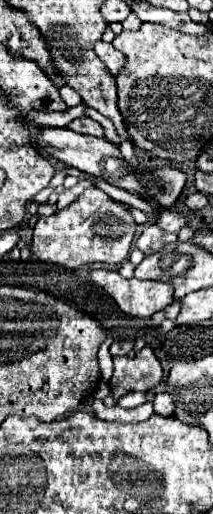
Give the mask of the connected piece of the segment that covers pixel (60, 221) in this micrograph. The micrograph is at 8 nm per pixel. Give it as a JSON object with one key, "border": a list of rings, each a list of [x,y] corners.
{"border":[[[87,188],[73,204],[51,216],[41,216],[33,230],[31,252],[51,264],[63,268],[79,268],[83,264],[121,264],[129,256],[137,224],[131,214],[99,188]]]}

